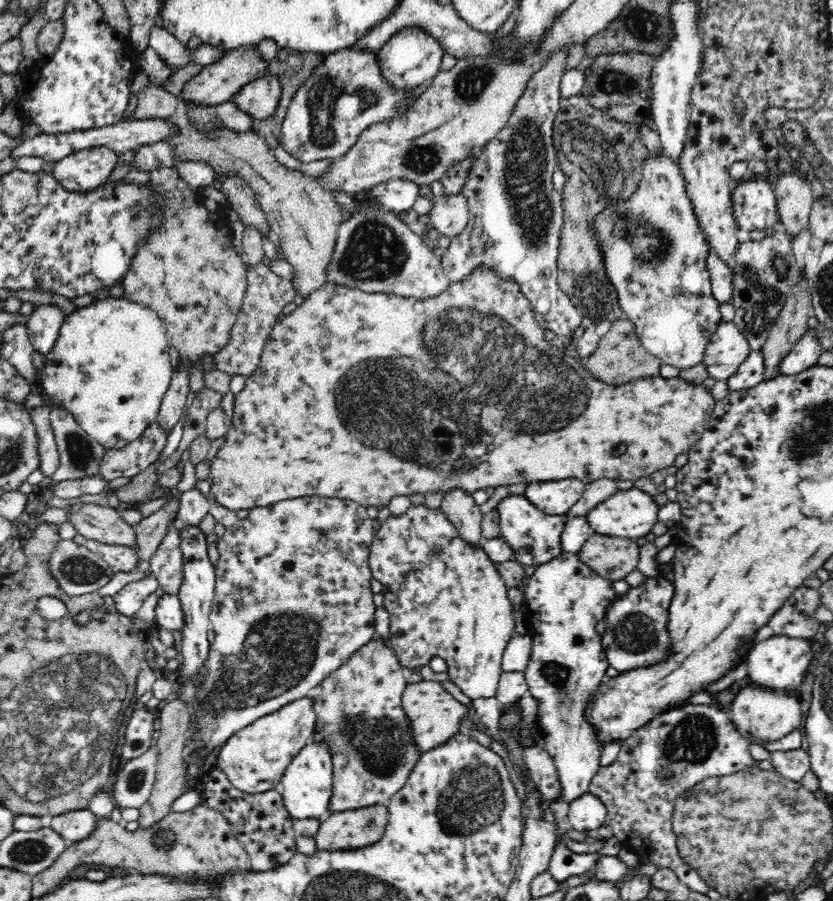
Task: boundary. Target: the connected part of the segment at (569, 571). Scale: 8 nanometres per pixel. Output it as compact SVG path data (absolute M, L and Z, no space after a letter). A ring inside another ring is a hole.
M562 552L558 558L551 562L546 562L538 566L533 571L529 571L529 581L521 586L524 594L528 624L530 625L530 635L532 637L532 653L528 667L524 670L525 681L528 685L528 694L536 699L536 725L538 725L538 735L540 735L544 750L548 751L556 771L558 771L558 781L560 781L560 795L550 801L548 805L554 817L554 852L550 854L548 868L554 880L565 883L570 876L584 874L590 868L595 867L598 857L605 855L618 855L623 847L622 843L612 836L606 839L604 847L600 852L576 853L566 846L564 840L567 832L571 830L571 824L567 820L568 809L574 800L584 796L589 792L589 784L595 777L600 766L600 756L604 744L597 738L597 728L587 719L587 708L595 699L597 690L601 682L606 680L606 670L609 668L604 647L602 646L601 634L595 629L596 624L606 617L606 609L616 600L617 593L613 588L613 582L603 578L596 571L590 569L586 563L580 560L579 554Z

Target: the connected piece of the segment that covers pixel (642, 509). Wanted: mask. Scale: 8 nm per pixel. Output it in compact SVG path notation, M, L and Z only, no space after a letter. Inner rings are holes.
M633 487L616 492L606 500L606 504L600 504L596 510L588 510L584 518L587 519L595 534L636 540L646 537L652 531L654 524L658 521L658 509L653 496Z

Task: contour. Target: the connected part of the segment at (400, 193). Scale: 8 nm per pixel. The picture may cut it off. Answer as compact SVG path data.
M393 179L374 186L370 189L370 196L376 199L388 211L404 212L410 210L416 202L419 187L404 179Z

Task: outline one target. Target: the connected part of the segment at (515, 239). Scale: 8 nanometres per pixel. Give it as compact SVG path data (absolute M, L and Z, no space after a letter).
M560 50L546 61L540 72L532 76L506 126L477 155L470 169L470 178L462 190L469 206L468 224L458 236L451 238L440 257L442 268L452 283L467 281L476 269L483 266L492 269L504 280L516 281L524 297L530 301L539 326L549 336L558 335L566 339L581 327L583 319L557 283L557 258L564 221L563 198L553 184L553 174L559 168L557 156L554 156L553 125L560 112L560 84L565 74L567 54L568 50Z

